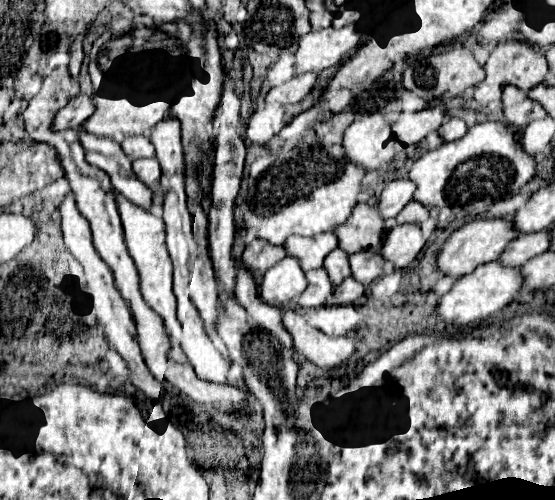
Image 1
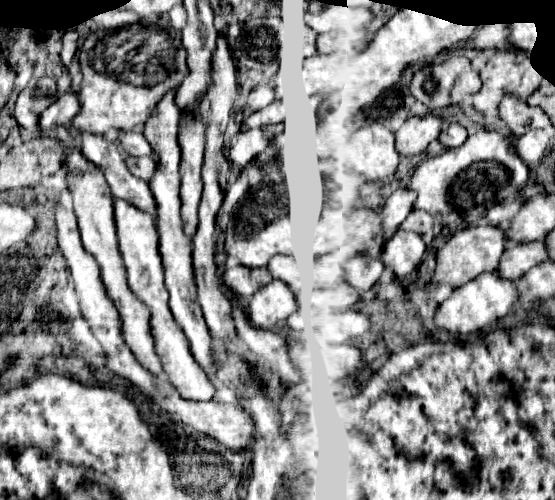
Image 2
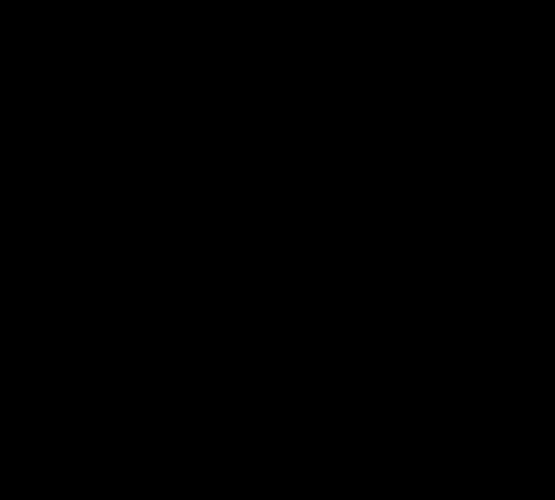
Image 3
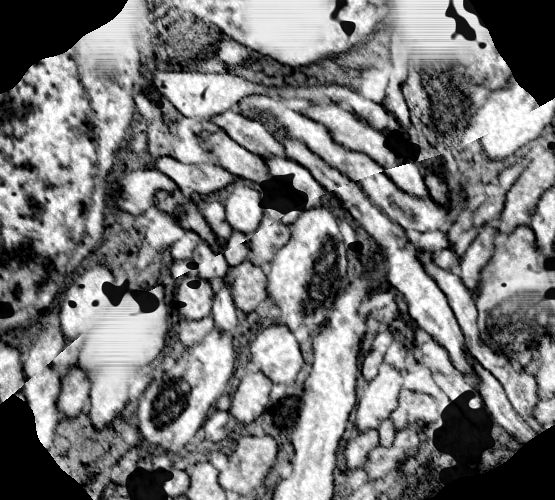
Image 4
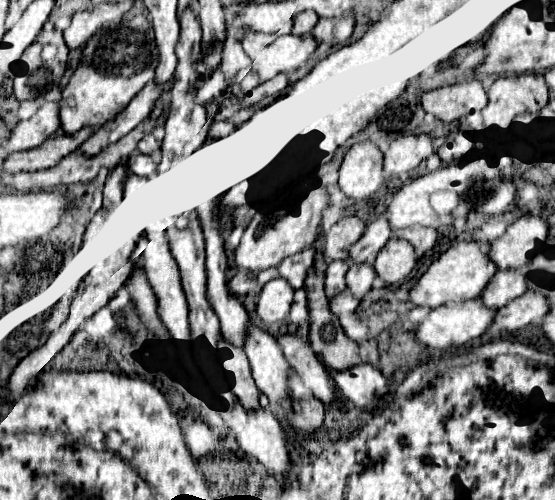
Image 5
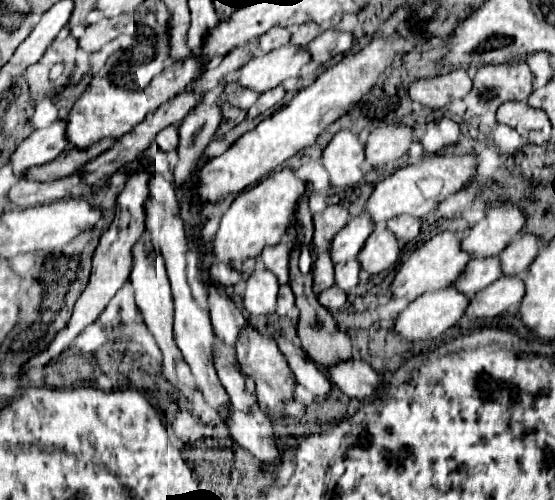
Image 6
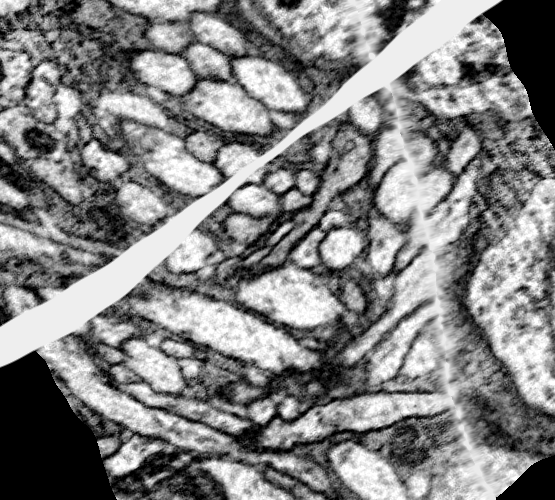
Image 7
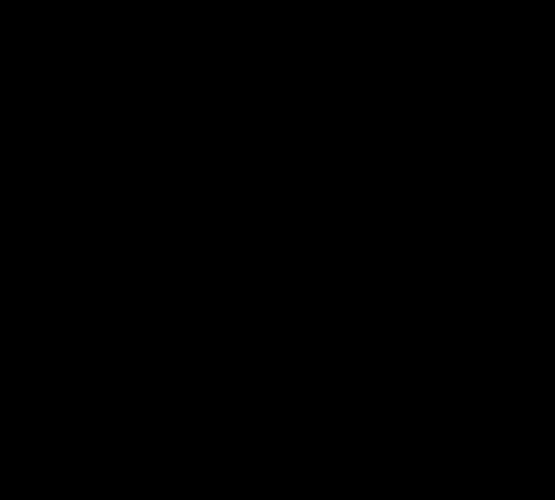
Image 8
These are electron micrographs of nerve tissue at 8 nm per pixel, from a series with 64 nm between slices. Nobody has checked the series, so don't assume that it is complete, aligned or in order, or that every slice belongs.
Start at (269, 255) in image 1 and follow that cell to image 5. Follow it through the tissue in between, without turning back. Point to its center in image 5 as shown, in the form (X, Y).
(242, 285)

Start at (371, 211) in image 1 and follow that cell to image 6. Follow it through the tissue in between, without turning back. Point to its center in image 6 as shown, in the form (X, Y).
(328, 224)

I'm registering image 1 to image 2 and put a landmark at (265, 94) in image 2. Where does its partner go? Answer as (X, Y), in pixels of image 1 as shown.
(278, 74)

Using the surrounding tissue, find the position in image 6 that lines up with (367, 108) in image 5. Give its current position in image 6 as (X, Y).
(352, 93)

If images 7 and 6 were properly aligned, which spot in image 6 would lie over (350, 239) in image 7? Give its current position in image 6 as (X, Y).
(259, 306)

